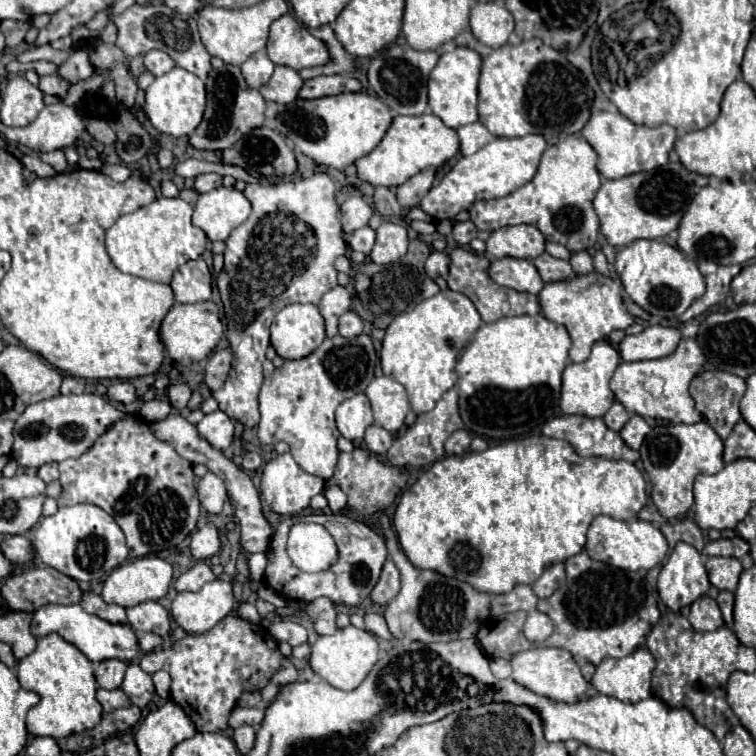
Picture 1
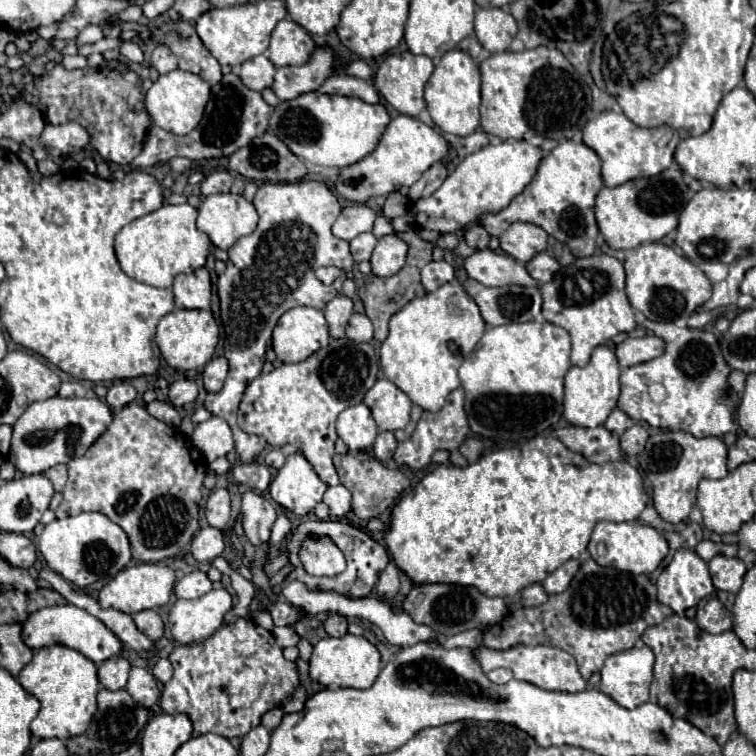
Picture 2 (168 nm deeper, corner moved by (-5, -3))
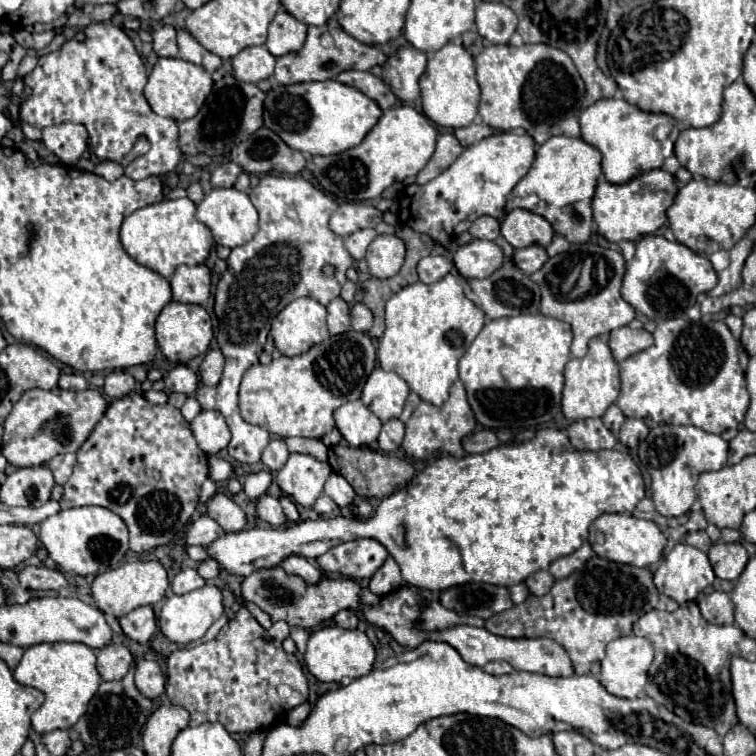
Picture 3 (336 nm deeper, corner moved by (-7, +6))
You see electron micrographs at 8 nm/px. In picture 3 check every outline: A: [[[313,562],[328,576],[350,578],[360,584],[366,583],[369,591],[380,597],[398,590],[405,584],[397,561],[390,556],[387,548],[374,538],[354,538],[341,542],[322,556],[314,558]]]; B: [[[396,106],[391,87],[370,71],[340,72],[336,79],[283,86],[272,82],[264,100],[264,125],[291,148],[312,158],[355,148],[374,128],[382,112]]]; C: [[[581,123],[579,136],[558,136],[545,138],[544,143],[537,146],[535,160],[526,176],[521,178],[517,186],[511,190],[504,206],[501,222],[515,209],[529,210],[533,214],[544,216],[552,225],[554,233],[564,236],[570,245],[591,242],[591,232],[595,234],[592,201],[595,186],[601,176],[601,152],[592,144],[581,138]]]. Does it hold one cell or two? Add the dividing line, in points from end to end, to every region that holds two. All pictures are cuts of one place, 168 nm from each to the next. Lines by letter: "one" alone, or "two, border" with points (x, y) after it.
A: two, border (389, 554), (377, 569), (365, 582)
B: two, border (335, 79), (356, 87), (383, 110)
C: one

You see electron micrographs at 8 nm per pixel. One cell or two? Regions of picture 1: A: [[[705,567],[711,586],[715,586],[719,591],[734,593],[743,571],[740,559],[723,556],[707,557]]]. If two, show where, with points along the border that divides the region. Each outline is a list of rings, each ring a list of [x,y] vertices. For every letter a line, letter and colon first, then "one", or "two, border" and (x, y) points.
A: one

